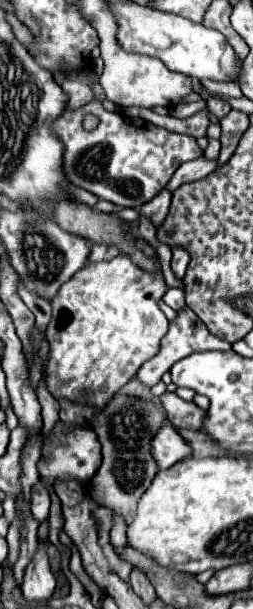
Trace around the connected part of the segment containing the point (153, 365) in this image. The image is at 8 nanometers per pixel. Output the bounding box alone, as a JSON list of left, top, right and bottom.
[135,307,231,387]

